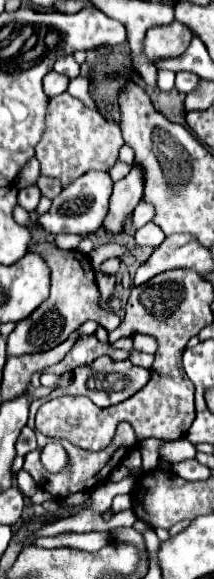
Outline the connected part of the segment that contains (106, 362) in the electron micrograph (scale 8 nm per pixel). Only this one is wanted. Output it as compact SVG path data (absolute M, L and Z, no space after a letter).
M99 356L91 364L75 368L73 370L73 382L67 388L59 388L51 394L55 394L55 396L57 394L83 394L83 396L91 398L97 406L113 406L113 404L127 400L135 392L139 392L147 382L149 382L149 370L133 366L129 360L115 362L109 356Z

